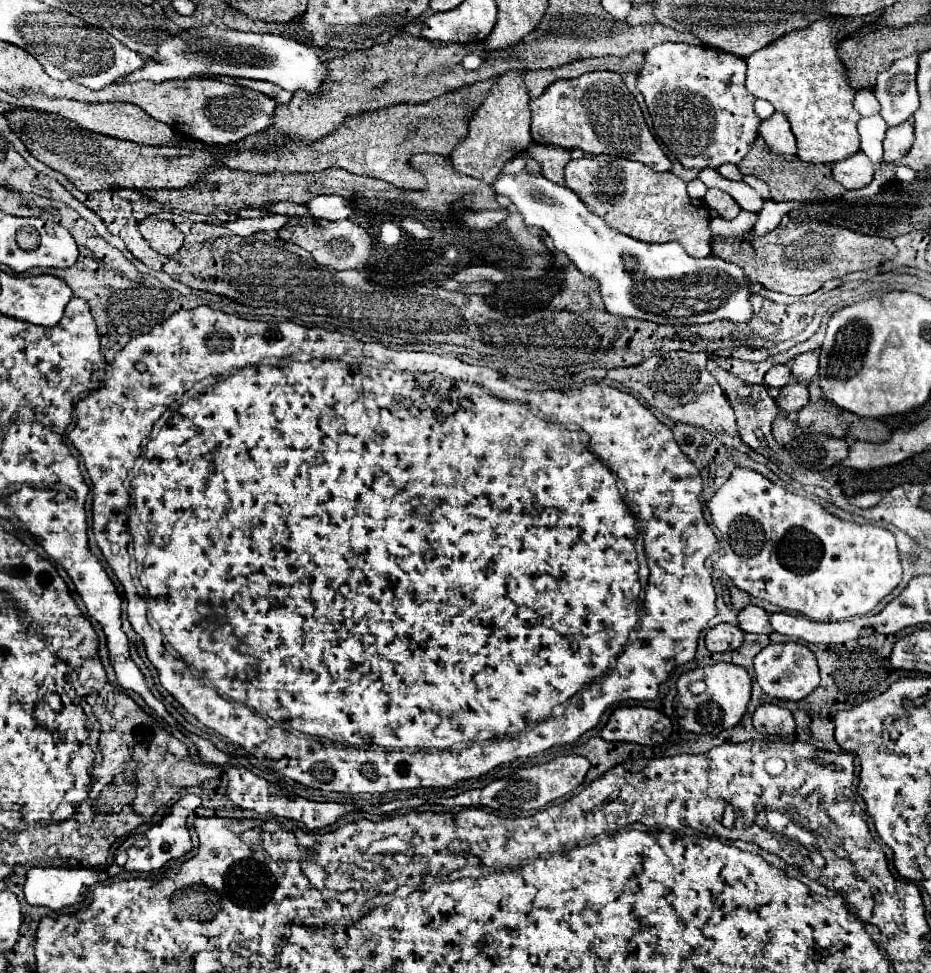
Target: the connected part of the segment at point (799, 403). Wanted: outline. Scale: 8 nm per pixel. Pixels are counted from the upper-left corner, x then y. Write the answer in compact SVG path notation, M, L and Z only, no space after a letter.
M789 382L787 386L783 386L779 390L779 396L775 398L777 406L789 414L789 412L797 412L801 410L807 402L809 402L809 392L807 392L807 386L799 386L797 382Z

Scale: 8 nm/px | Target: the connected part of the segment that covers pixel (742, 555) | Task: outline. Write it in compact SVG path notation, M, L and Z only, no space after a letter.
M735 468L731 478L707 502L707 508L721 532L721 556L715 568L723 570L739 590L783 610L793 610L821 622L849 620L869 614L901 582L901 562L895 536L889 530L845 522L823 510L811 498L791 494L753 470Z

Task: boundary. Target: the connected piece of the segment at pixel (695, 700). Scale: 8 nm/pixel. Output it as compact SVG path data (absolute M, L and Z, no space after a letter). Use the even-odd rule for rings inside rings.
M719 662L715 666L685 672L677 680L677 702L683 706L683 714L679 718L679 724L685 730L695 732L695 734L717 736L723 730L737 726L747 712L749 700L751 700L751 678L749 678L747 670L743 670L743 666ZM697 680L703 680L707 684L705 694L695 696L689 692L689 684L697 682Z

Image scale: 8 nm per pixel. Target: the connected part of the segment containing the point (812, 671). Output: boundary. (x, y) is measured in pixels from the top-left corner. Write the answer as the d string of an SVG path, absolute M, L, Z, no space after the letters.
M797 642L769 644L755 656L755 674L763 692L779 700L801 700L819 686L819 668L815 654Z

